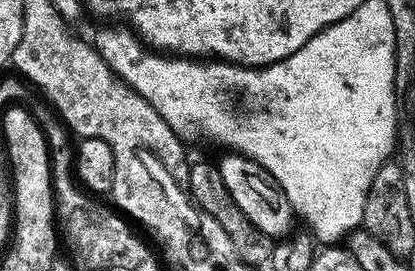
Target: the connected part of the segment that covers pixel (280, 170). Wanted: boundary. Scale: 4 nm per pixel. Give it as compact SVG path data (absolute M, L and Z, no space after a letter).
M119 24L109 25L107 28L107 32L105 29L99 28L95 32L96 36L95 40L93 39L93 47L95 51L98 52L99 57L102 60L104 60L105 63L108 64L112 72L114 72L115 75L119 77L119 79L126 82L126 84L130 86L130 88L133 89L137 94L141 94L141 98L145 98L145 102L149 102L153 106L153 110L157 110L157 114L161 114L161 118L163 119L163 121L166 122L166 124L168 124L176 134L183 134L183 131L185 131L186 128L196 128L197 131L204 132L204 134L207 135L209 139L216 140L217 143L224 144L225 147L232 148L233 151L240 152L241 155L248 156L248 158L251 160L256 160L256 162L260 164L256 165L258 165L258 167L262 169L262 171L266 173L266 175L270 176L271 179L274 180L276 184L278 184L280 190L285 194L285 198L291 204L292 209L297 210L298 215L300 212L300 214L303 215L305 219L307 219L307 224L309 227L311 227L312 232L312 234L310 233L310 235L314 237L314 239L318 241L320 245L323 246L338 245L340 243L339 239L341 239L342 236L343 239L350 237L351 233L356 231L356 229L358 229L360 225L362 225L364 195L373 186L373 178L377 178L377 170L381 170L381 166L383 164L388 163L388 161L392 159L391 151L393 151L394 153L397 148L397 127L395 128L395 110L397 111L397 101L395 98L395 90L394 90L394 36L343 36L343 28L338 28L336 24L334 24L333 26L329 26L325 30L321 30L320 32L318 32L317 35L315 35L315 37L317 37L319 40L319 68L303 68L303 100L295 100L295 116L287 116L287 92L285 92L284 60L278 60L275 64L268 64L266 66L258 68L255 66L240 66L230 62L203 63L195 58L172 58L170 55L167 54L151 54L155 56L143 56L142 50L139 49L139 44L141 45L140 37L136 35L134 31L131 30L126 31L127 32L123 32L123 28Z

